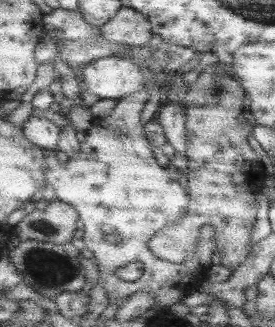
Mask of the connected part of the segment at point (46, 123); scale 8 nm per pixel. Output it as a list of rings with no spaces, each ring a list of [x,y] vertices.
[[[30,117],[24,125],[22,125],[24,135],[38,145],[40,149],[44,149],[48,155],[58,151],[58,143],[62,139],[62,131],[58,125],[54,125],[48,117]]]

